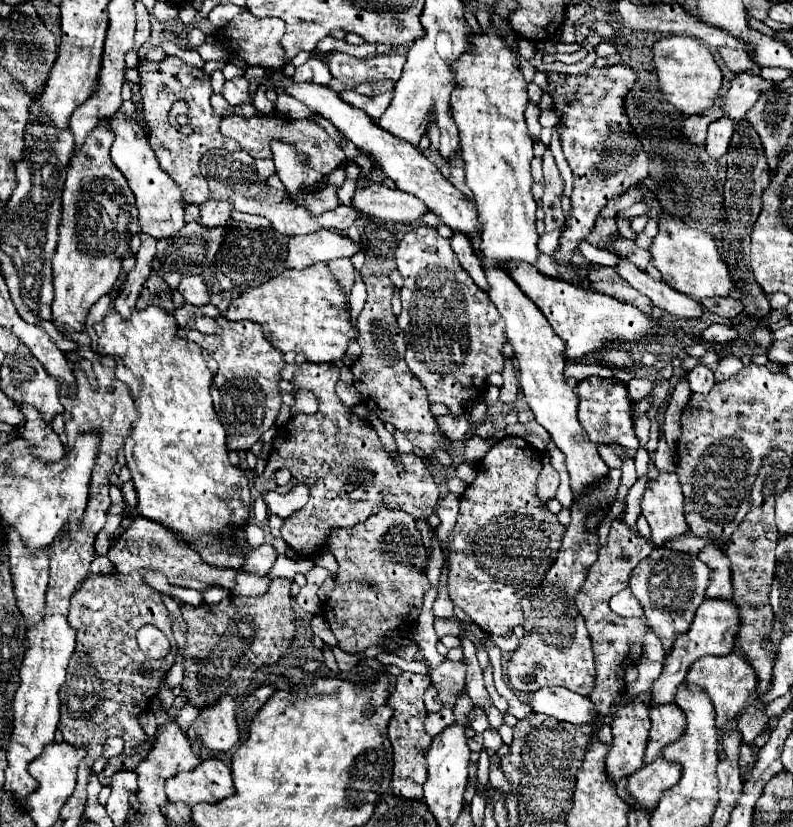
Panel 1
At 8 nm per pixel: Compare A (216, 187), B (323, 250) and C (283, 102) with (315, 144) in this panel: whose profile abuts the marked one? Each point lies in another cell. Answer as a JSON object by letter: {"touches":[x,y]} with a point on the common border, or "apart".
{"A":{"touches":[248,153]},"B":"apart","C":{"touches":[290,118]}}

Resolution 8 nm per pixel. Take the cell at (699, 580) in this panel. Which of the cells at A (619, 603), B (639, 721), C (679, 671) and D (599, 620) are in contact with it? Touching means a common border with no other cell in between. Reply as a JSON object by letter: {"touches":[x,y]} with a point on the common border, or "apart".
{"A":{"touches":[638,601]},"B":"apart","C":{"touches":[686,631]},"D":{"touches":[636,566]}}

